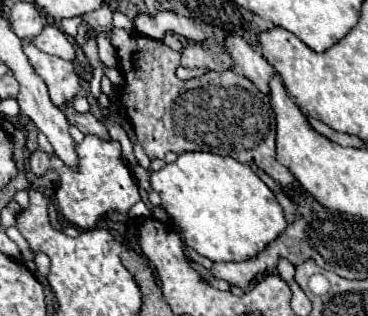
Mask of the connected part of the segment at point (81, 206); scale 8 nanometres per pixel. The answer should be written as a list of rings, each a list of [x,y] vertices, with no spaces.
[[[86,135],[82,143],[76,145],[80,163],[78,169],[66,167],[56,155],[48,155],[44,151],[34,151],[28,165],[36,175],[44,175],[48,169],[56,169],[60,173],[60,183],[56,187],[56,199],[62,215],[68,223],[78,225],[80,229],[94,229],[102,215],[110,211],[128,211],[136,201],[140,201],[136,179],[130,173],[128,165],[122,159],[118,141],[102,141],[96,135]]]

